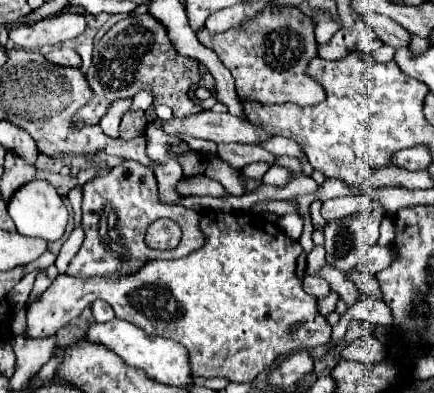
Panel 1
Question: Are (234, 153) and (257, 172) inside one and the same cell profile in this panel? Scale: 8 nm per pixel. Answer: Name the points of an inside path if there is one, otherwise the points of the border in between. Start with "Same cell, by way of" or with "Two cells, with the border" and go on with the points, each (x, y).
Two cells, with the border (242, 171), (242, 168), (245, 168), (245, 165), (251, 164), (252, 162), (264, 161), (270, 165)

